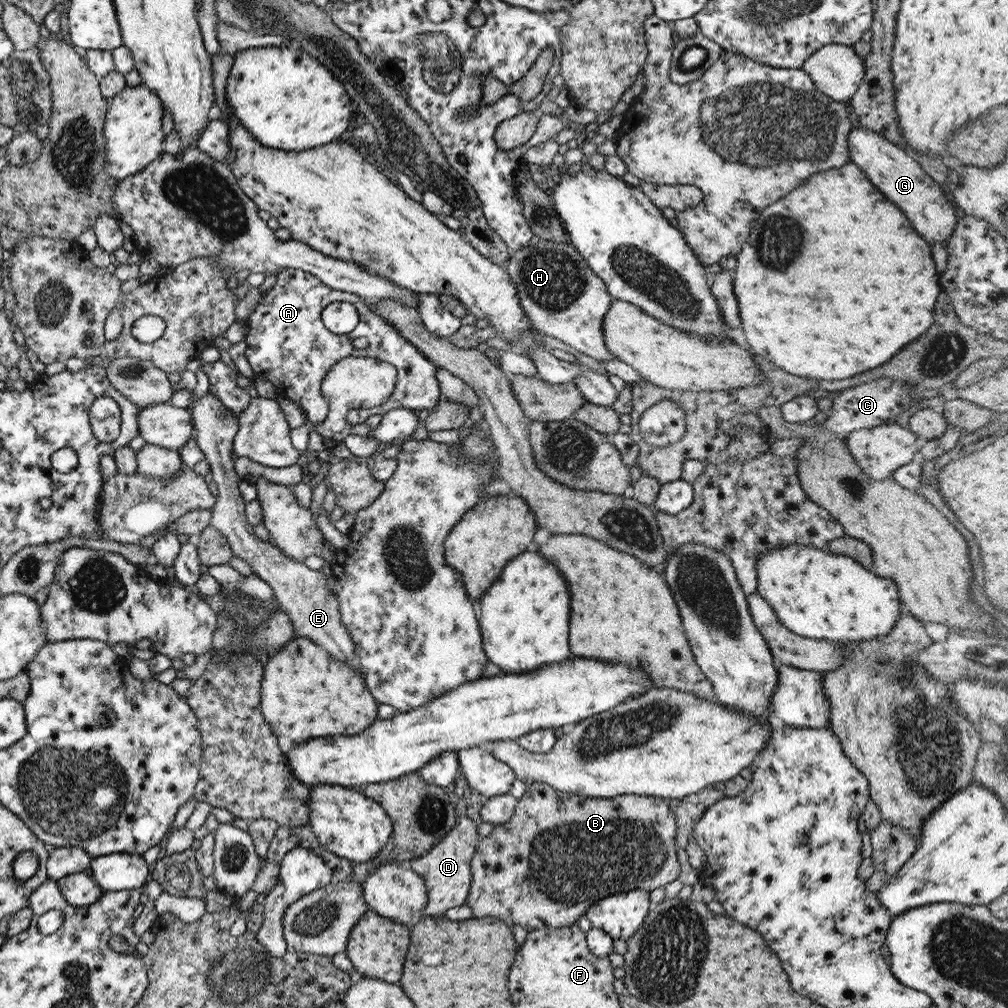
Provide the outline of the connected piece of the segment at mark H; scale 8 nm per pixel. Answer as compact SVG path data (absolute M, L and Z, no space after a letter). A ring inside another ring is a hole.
M545 240L539 241L535 246L525 245L519 250L509 251L510 258L504 268L506 274L515 284L515 291L519 297L519 305L525 311L525 317L539 333L560 340L563 344L575 348L577 352L591 356L593 360L615 360L615 355L605 347L603 341L603 316L611 304L606 286L583 261L573 245L559 245Z

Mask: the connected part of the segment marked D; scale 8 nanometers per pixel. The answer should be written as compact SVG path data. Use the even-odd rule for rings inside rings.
M457 817L455 826L439 842L406 863L408 868L423 879L426 886L427 903L421 911L423 918L443 915L445 910L465 904L470 887L470 860L478 840L476 825L467 818Z

